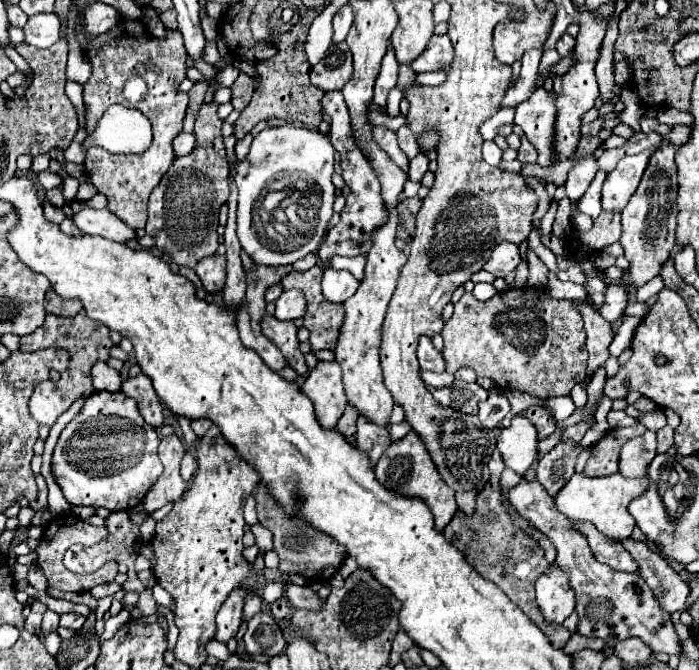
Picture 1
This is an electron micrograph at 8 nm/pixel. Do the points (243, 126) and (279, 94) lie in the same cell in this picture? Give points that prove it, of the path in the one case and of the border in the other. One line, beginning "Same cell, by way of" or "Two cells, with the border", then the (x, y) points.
Same cell, by way of (260, 106)

